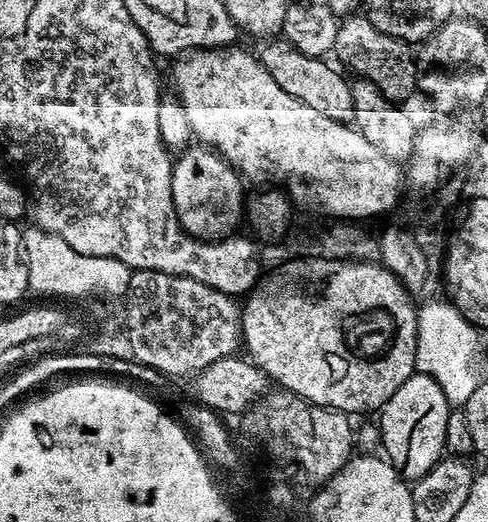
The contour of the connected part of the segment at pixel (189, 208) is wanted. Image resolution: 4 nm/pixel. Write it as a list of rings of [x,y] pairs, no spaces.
[[[193,146],[175,157],[172,165],[172,197],[184,229],[198,240],[223,241],[242,224],[246,212],[245,181],[239,172],[207,146]]]

